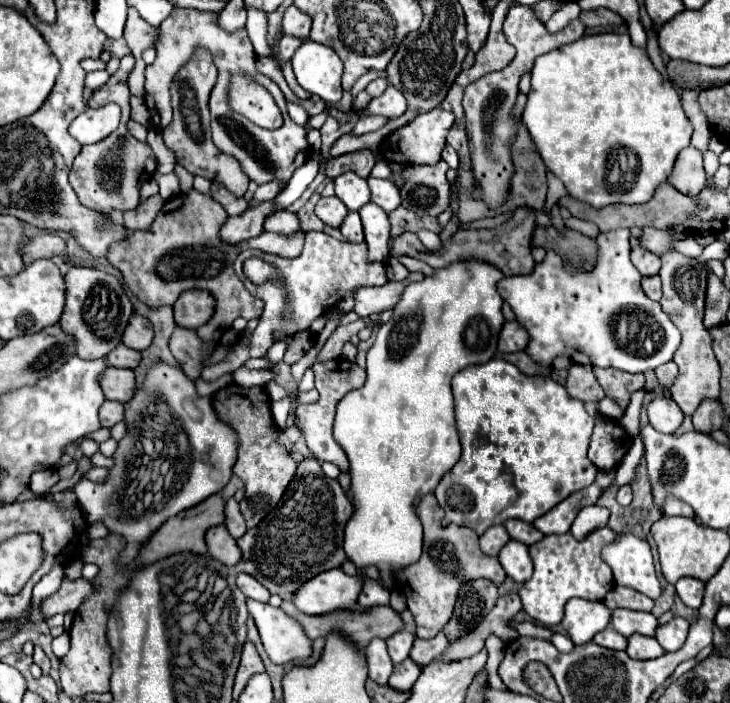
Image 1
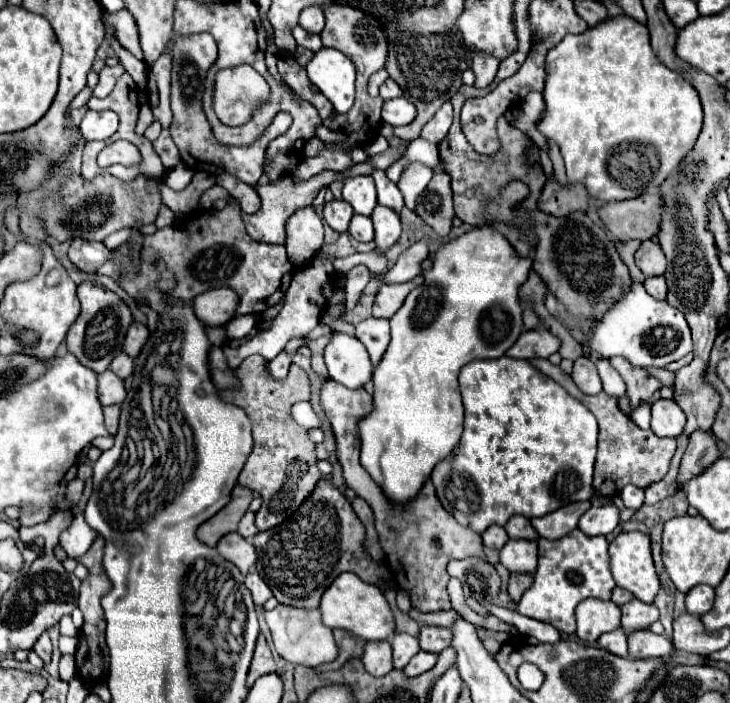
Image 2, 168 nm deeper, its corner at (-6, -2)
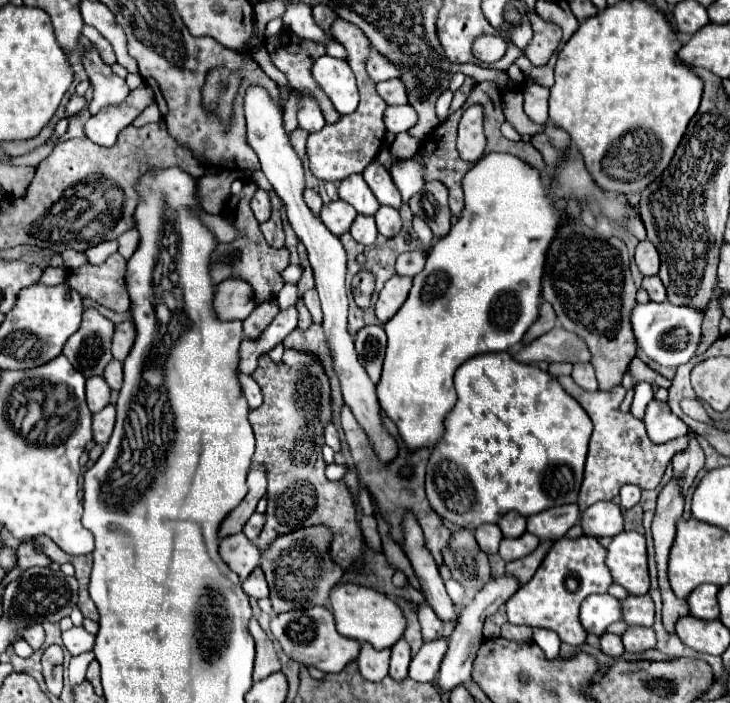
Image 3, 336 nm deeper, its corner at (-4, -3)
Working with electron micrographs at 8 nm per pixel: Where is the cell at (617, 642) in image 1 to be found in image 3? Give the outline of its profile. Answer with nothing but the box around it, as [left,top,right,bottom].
[600,633,624,657]

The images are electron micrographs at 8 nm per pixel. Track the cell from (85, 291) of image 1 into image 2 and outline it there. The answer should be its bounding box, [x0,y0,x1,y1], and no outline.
[66,282,132,374]

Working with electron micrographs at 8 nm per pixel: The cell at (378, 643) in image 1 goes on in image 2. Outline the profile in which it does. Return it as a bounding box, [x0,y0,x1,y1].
[362,640,394,676]

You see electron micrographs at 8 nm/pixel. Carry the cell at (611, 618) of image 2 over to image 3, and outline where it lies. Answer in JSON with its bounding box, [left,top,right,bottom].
[580,595,622,635]

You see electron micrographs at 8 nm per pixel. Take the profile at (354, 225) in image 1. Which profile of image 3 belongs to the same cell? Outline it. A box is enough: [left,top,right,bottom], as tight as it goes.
[350,215,376,245]

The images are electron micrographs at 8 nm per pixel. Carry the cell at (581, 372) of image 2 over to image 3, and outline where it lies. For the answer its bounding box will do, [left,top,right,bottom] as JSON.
[572,363,598,391]

